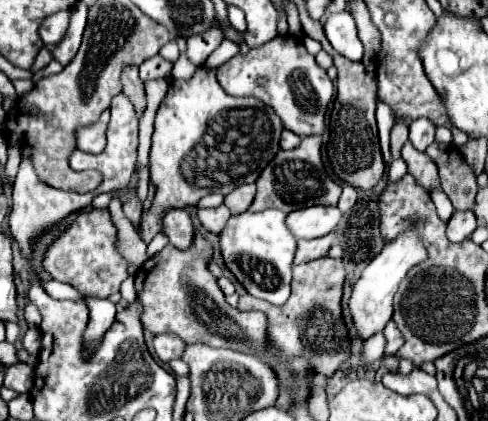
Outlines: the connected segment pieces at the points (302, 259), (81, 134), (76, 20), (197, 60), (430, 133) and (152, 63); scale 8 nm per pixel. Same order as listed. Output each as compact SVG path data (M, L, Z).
M328 233L320 239L310 239L310 241L298 241L298 249L296 249L296 255L294 255L294 263L306 263L306 261L312 261L312 259L318 259L318 257L324 257L330 249L330 245L334 243L336 235L334 233Z
M106 109L100 119L94 125L78 129L78 149L86 153L102 153L102 147L106 145L106 127L108 127L110 111Z
M78 1L78 3L72 7L70 27L68 27L64 39L62 39L56 47L52 47L52 53L54 53L56 61L60 61L62 65L68 65L68 63L74 59L74 55L78 53L78 49L80 49L84 25L86 25L86 13L88 13L88 7Z
M210 27L208 31L188 37L188 57L194 65L202 65L208 55L222 43L224 33L220 27Z
M416 119L416 121L412 121L412 125L408 127L408 131L410 131L408 141L418 151L424 151L434 141L434 125L428 119Z
M160 55L150 57L148 61L144 61L140 65L140 79L148 81L148 79L158 79L158 77L166 77L172 71L172 63L164 61Z

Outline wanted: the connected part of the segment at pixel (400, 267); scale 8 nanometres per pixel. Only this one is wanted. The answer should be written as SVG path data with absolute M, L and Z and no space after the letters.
M404 233L404 237L398 237L396 241L386 243L384 249L366 265L360 279L354 283L352 295L348 301L352 325L362 341L370 339L374 333L380 333L386 327L386 323L392 319L392 297L400 281L404 279L404 273L408 273L412 265L418 265L420 261L424 261L424 257L426 253L424 253L424 245L420 237L416 237L416 233Z

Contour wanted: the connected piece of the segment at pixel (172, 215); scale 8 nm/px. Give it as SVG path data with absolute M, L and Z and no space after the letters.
M172 209L164 217L164 233L168 235L170 243L178 249L188 249L196 235L192 219L184 209Z

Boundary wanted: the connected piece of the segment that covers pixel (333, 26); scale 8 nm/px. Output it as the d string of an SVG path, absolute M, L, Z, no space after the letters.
M348 11L332 15L326 21L324 31L326 31L328 41L332 43L332 47L338 53L348 57L350 61L360 61L362 59L364 49L362 49L362 43L358 39L358 33L356 33L356 23L354 23L354 19Z

